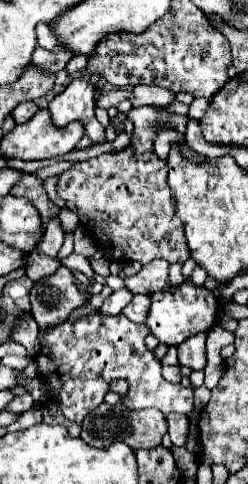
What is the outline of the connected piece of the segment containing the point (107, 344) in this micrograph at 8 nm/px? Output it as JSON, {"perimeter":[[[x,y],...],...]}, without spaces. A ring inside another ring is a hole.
{"perimeter":[[[123,313],[119,315],[91,315],[75,321],[51,327],[51,331],[41,331],[41,351],[37,353],[37,363],[41,377],[51,387],[51,397],[61,403],[61,411],[67,419],[81,423],[87,413],[103,403],[109,391],[109,381],[127,379],[129,393],[121,399],[127,409],[147,409],[155,407],[163,415],[183,413],[189,415],[193,409],[193,389],[185,389],[181,383],[169,383],[161,375],[161,361],[147,349],[145,337],[151,331],[145,323],[133,323]]]}

